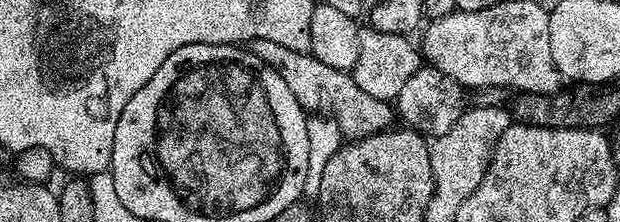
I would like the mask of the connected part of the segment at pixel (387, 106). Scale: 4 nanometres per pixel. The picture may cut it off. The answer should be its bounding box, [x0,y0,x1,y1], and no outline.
[249,38,396,141]

